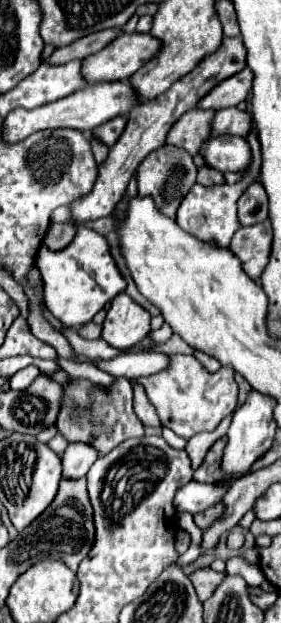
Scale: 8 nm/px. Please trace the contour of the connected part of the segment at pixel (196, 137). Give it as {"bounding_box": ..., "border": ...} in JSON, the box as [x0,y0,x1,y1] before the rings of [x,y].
{"bounding_box":[166,109,214,155],"border":[[[190,109],[186,115],[182,115],[174,127],[168,133],[166,143],[184,147],[190,155],[198,155],[200,147],[204,141],[212,137],[212,119],[214,119],[214,109]]]}

